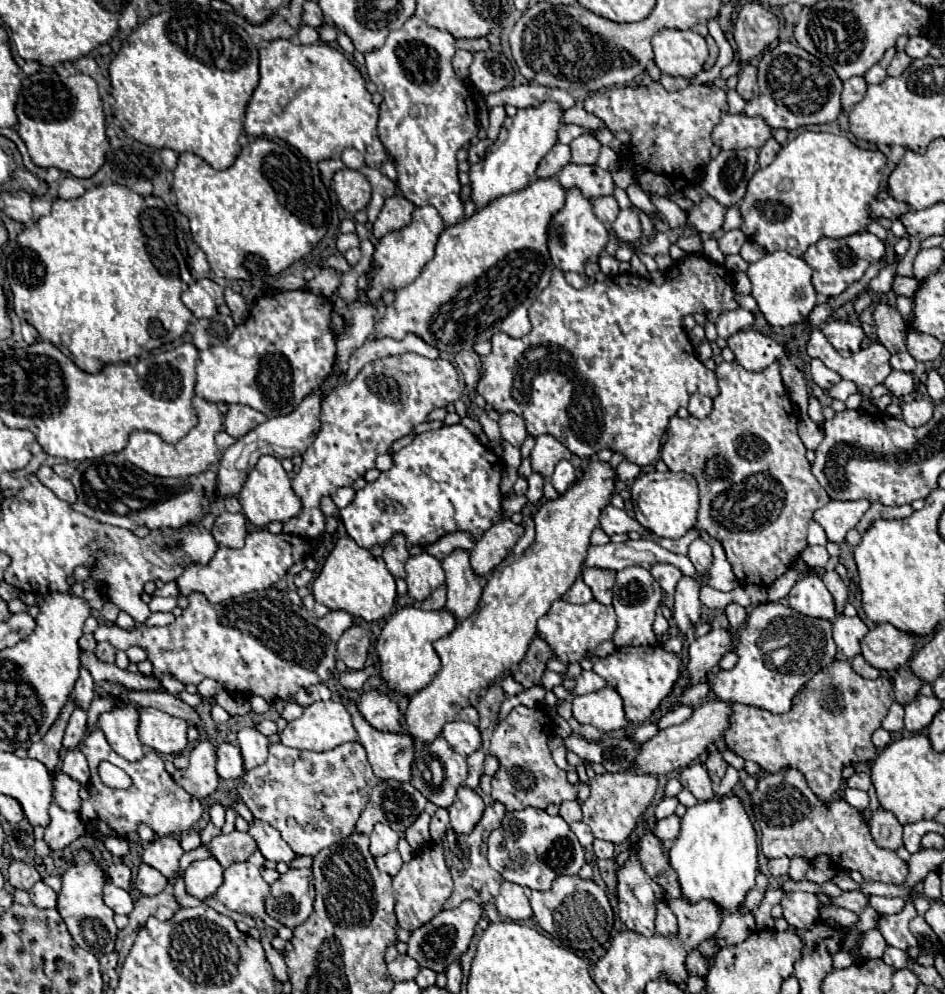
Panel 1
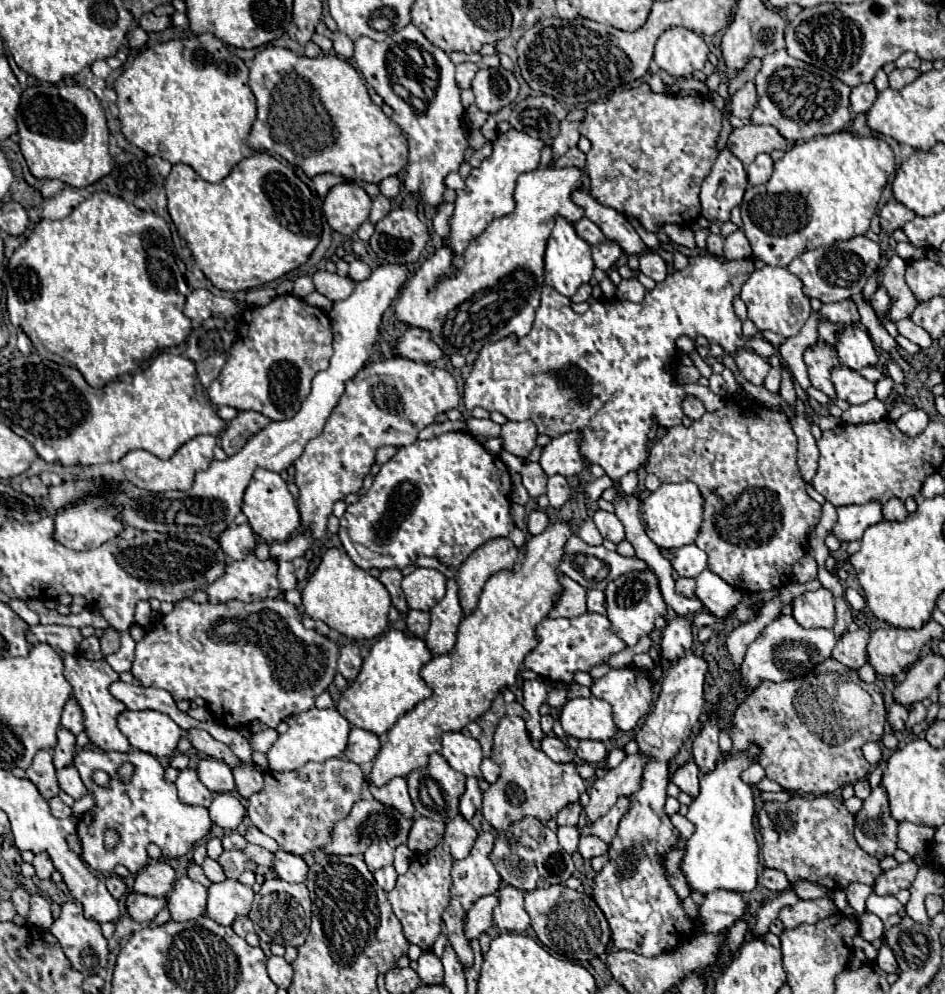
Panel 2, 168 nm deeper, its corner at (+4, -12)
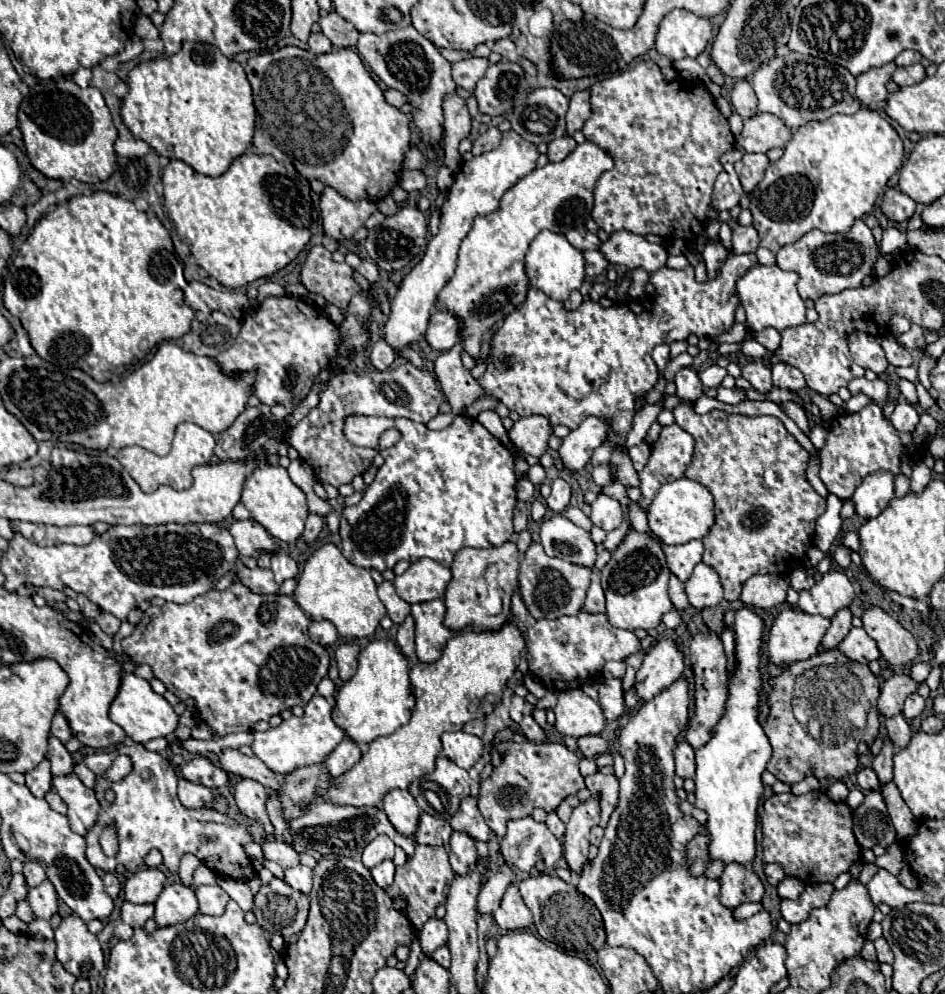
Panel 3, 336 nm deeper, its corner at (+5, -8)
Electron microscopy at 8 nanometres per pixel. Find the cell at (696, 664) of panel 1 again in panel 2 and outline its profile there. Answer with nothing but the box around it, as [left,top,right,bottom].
[593,654,707,956]

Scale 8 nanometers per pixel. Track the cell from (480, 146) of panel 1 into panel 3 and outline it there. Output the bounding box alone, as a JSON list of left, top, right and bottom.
[472,126,500,156]

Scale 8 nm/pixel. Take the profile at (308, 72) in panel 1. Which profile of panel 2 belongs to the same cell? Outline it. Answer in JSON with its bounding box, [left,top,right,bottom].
[249,48,409,184]

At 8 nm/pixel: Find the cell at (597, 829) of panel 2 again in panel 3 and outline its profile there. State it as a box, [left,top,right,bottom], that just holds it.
[584,772,619,828]

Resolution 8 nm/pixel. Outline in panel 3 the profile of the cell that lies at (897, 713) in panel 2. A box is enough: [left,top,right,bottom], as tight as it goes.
[886,714,912,748]

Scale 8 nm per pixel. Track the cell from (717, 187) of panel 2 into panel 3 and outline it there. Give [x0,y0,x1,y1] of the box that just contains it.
[712,148,744,212]

